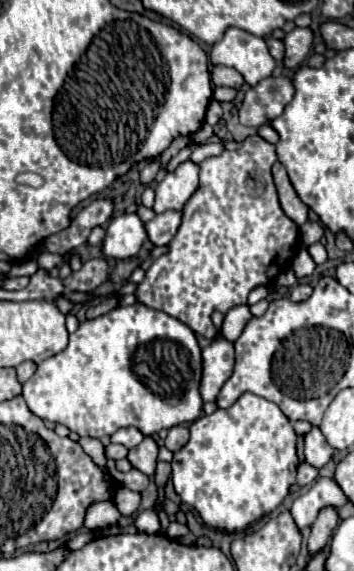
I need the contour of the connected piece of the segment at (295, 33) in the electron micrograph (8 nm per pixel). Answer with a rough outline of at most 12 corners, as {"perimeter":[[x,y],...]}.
{"perimeter":[[295,27],[285,35],[283,65],[295,69],[313,45],[313,31]]}

